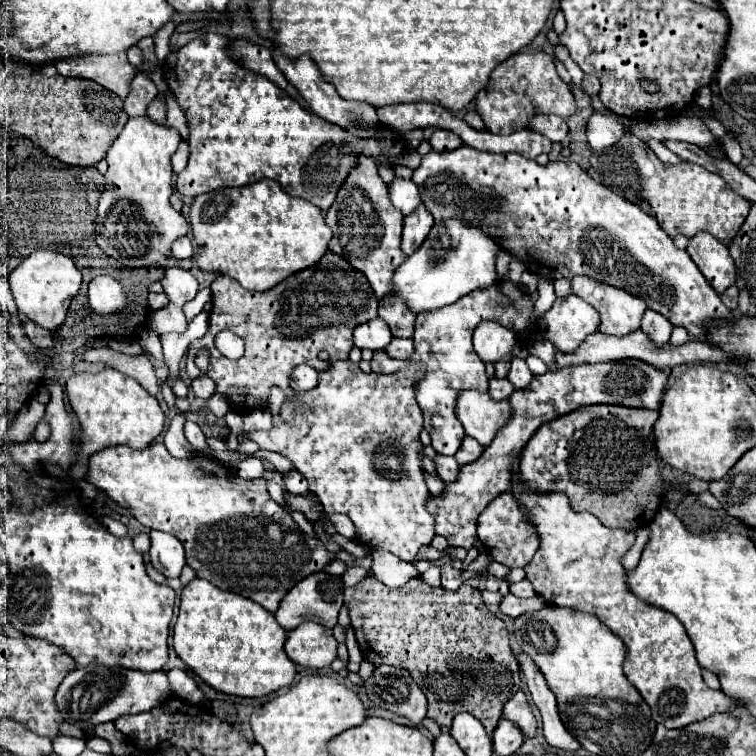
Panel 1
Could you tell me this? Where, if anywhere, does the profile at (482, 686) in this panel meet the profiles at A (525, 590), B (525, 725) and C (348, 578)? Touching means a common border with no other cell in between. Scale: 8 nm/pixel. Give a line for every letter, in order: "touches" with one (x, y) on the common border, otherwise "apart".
A: apart
B: touches (507, 700)
C: touches (357, 582)

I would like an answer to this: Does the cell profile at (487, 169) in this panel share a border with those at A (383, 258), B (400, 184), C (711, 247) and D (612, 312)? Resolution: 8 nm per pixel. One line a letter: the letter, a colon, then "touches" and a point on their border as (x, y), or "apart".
A: apart
B: touches (417, 189)
C: touches (702, 273)
D: touches (612, 286)

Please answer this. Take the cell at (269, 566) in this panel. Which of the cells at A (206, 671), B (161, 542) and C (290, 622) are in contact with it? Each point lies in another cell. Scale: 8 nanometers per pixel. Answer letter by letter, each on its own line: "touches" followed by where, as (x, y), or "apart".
A: touches (236, 594)
B: touches (176, 538)
C: touches (295, 586)

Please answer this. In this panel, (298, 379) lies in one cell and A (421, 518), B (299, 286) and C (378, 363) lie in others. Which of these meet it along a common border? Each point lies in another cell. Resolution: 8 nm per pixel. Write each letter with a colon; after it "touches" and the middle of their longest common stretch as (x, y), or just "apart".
A: touches (312, 387)
B: touches (292, 371)
C: apart

